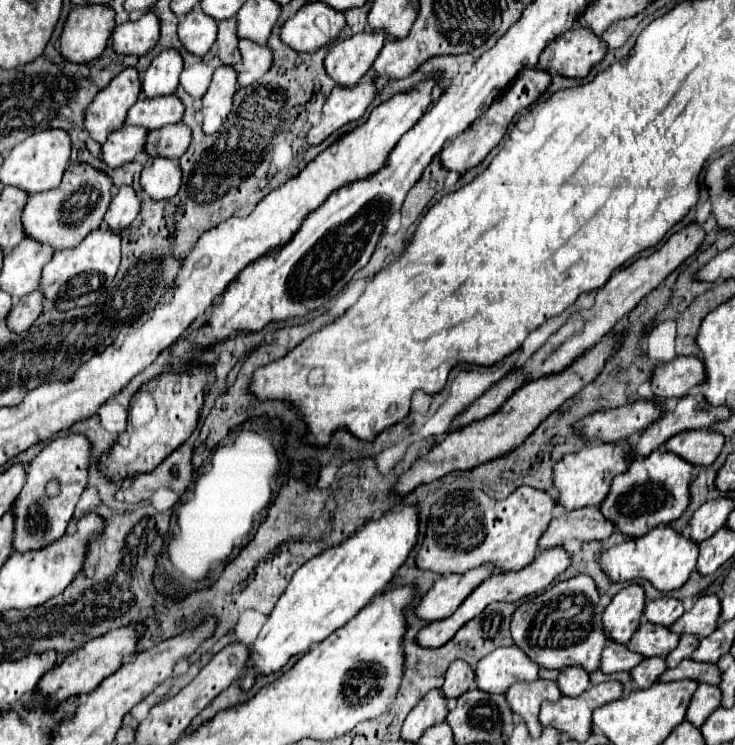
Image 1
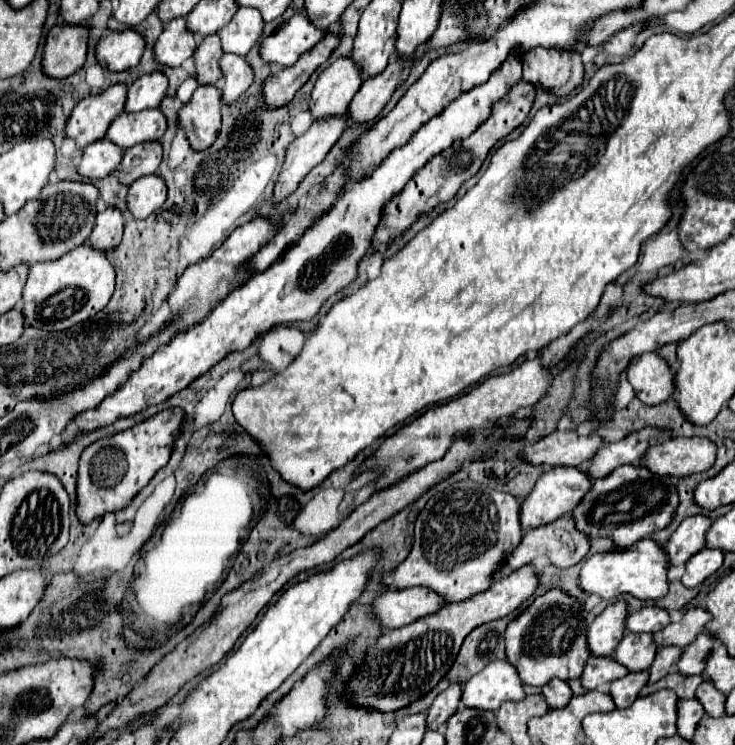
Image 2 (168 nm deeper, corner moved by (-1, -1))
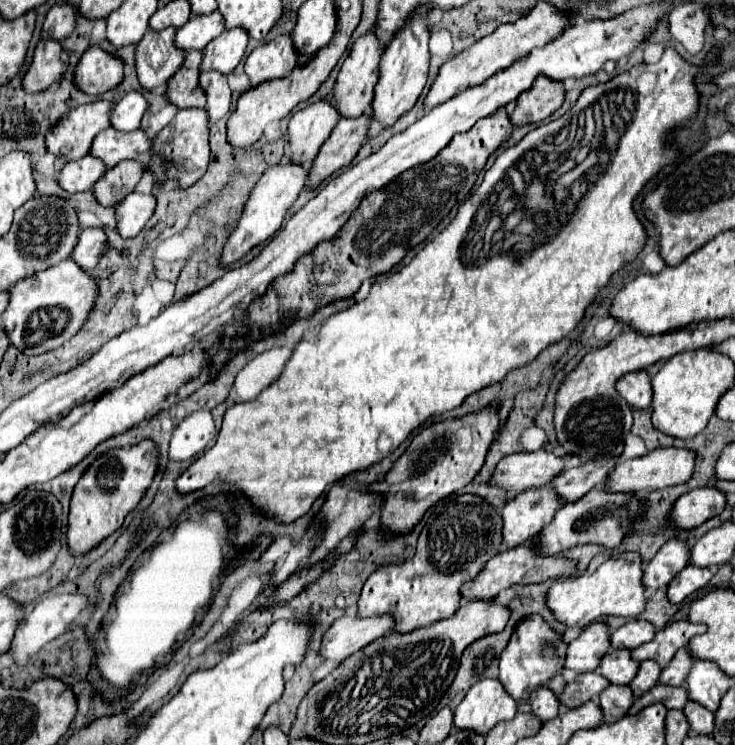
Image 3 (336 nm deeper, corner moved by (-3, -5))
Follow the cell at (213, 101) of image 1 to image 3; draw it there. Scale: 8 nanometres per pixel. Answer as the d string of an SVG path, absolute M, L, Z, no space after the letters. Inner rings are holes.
M181 109L173 125L169 123L155 135L151 145L151 159L145 163L145 171L155 175L157 185L165 185L169 179L177 179L179 189L187 189L205 175L209 165L209 121L205 109Z

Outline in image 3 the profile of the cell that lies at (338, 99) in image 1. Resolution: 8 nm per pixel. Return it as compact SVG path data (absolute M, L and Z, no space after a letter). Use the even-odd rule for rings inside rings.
M285 161L285 165L275 165L269 167L263 177L257 181L257 185L253 187L241 219L237 223L237 227L233 229L233 233L229 235L223 253L221 253L221 265L231 265L235 261L239 261L243 255L247 255L255 245L271 239L283 225L283 217L287 213L287 209L293 205L293 201L299 197L299 193L305 189L305 181L307 181L307 169Z

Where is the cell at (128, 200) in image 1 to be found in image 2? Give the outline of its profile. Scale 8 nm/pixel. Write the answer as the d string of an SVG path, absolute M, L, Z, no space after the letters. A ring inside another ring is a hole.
M107 207L105 211L97 213L97 221L93 233L89 235L89 243L95 249L107 251L121 243L123 237L123 213L117 207Z

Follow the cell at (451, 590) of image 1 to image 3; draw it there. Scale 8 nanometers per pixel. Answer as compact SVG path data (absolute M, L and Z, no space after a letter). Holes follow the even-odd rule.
M343 615L323 633L319 655L325 661L343 661L355 651L363 649L371 641L391 631L393 619L389 615L359 619L355 615Z

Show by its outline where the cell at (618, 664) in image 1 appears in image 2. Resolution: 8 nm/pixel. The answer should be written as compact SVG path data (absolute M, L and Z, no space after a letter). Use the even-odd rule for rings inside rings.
M591 657L587 661L587 667L585 667L583 675L581 675L581 683L583 683L585 689L593 691L599 685L621 679L623 675L627 675L625 667L621 667L619 663L613 663L613 659L609 659L609 657Z

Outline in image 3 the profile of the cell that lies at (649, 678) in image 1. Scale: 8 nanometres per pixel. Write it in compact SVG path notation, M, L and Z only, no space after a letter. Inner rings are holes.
M609 685L607 689L603 689L599 697L599 707L603 711L605 723L615 723L621 717L625 717L631 705L633 705L633 693L629 685L623 685L623 687Z

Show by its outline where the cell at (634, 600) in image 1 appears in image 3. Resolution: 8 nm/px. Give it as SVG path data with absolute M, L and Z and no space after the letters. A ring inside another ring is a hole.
M591 623L581 631L581 635L567 645L565 669L575 673L595 671L599 659L609 649L609 629L605 623Z

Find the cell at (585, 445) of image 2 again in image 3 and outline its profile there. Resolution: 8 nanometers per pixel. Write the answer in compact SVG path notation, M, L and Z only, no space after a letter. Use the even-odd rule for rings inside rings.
M539 449L535 453L513 453L497 463L489 483L507 491L509 497L515 497L531 487L551 483L561 469L563 459L547 449Z

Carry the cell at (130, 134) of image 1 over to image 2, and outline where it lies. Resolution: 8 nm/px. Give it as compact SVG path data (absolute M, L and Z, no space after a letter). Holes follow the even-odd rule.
M99 139L97 143L91 143L81 157L79 163L79 173L89 177L89 179L101 179L113 173L113 169L119 167L121 163L121 147L113 147L109 139Z

